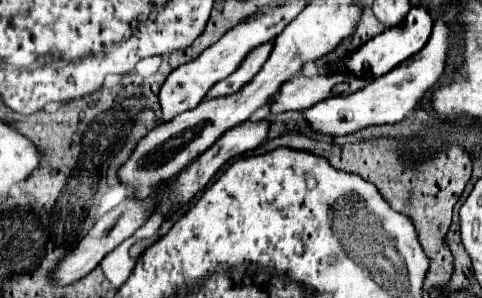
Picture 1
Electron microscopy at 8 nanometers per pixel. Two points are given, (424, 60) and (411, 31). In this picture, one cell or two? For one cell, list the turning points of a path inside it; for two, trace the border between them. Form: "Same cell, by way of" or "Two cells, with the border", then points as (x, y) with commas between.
Two cells, with the border (375, 77), (383, 76), (386, 72), (390, 72), (392, 68), (400, 64), (400, 62), (404, 63), (406, 58), (419, 52), (429, 40), (434, 18)

